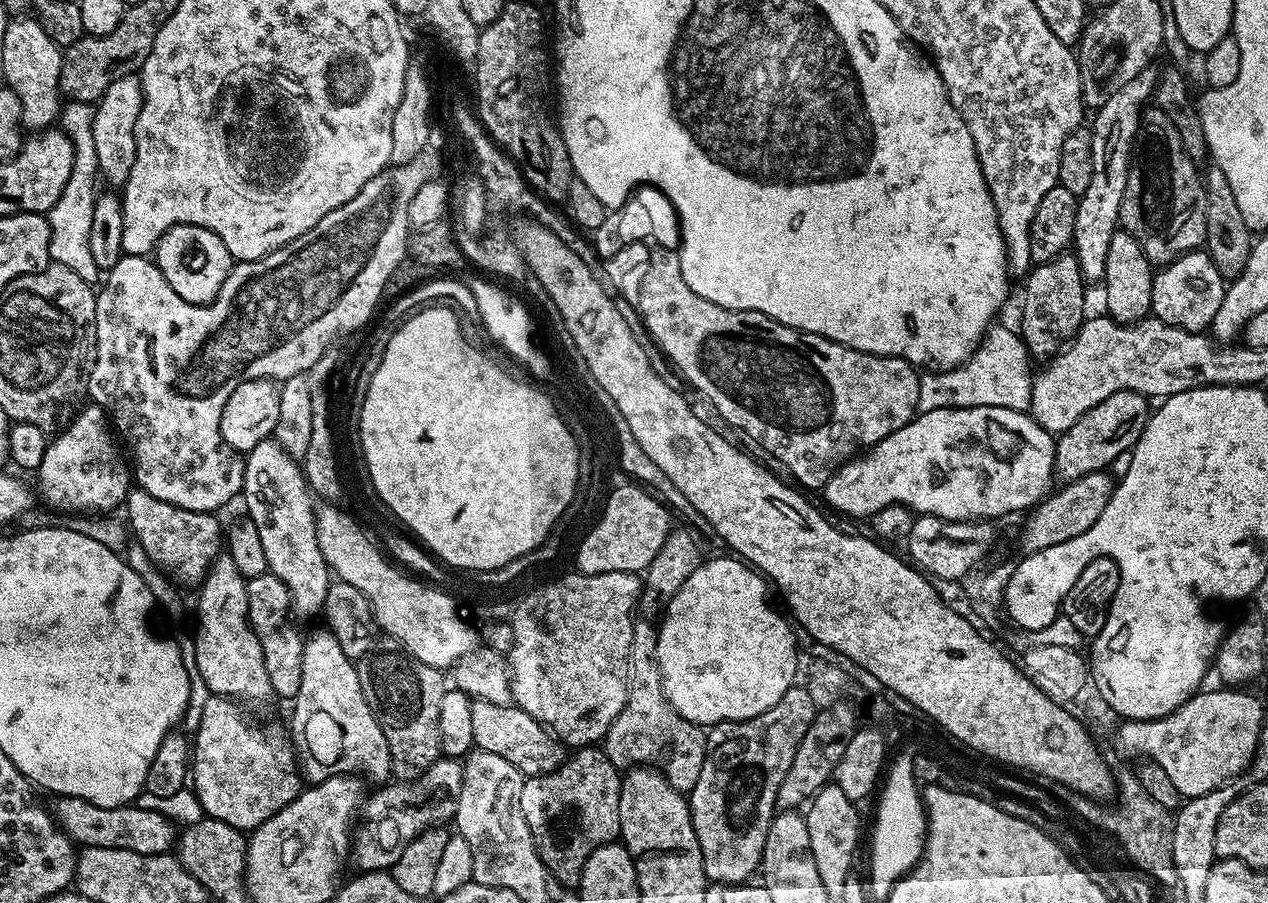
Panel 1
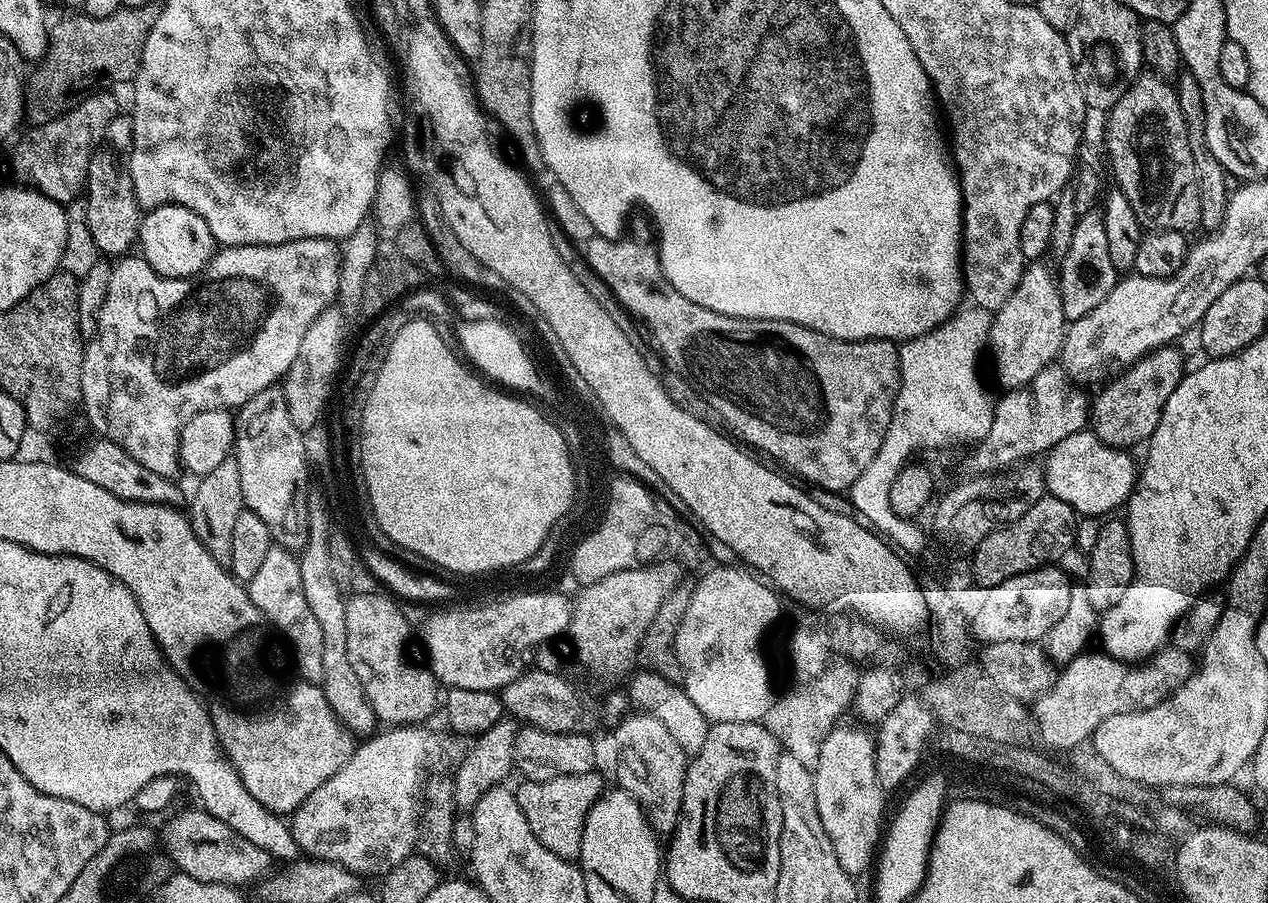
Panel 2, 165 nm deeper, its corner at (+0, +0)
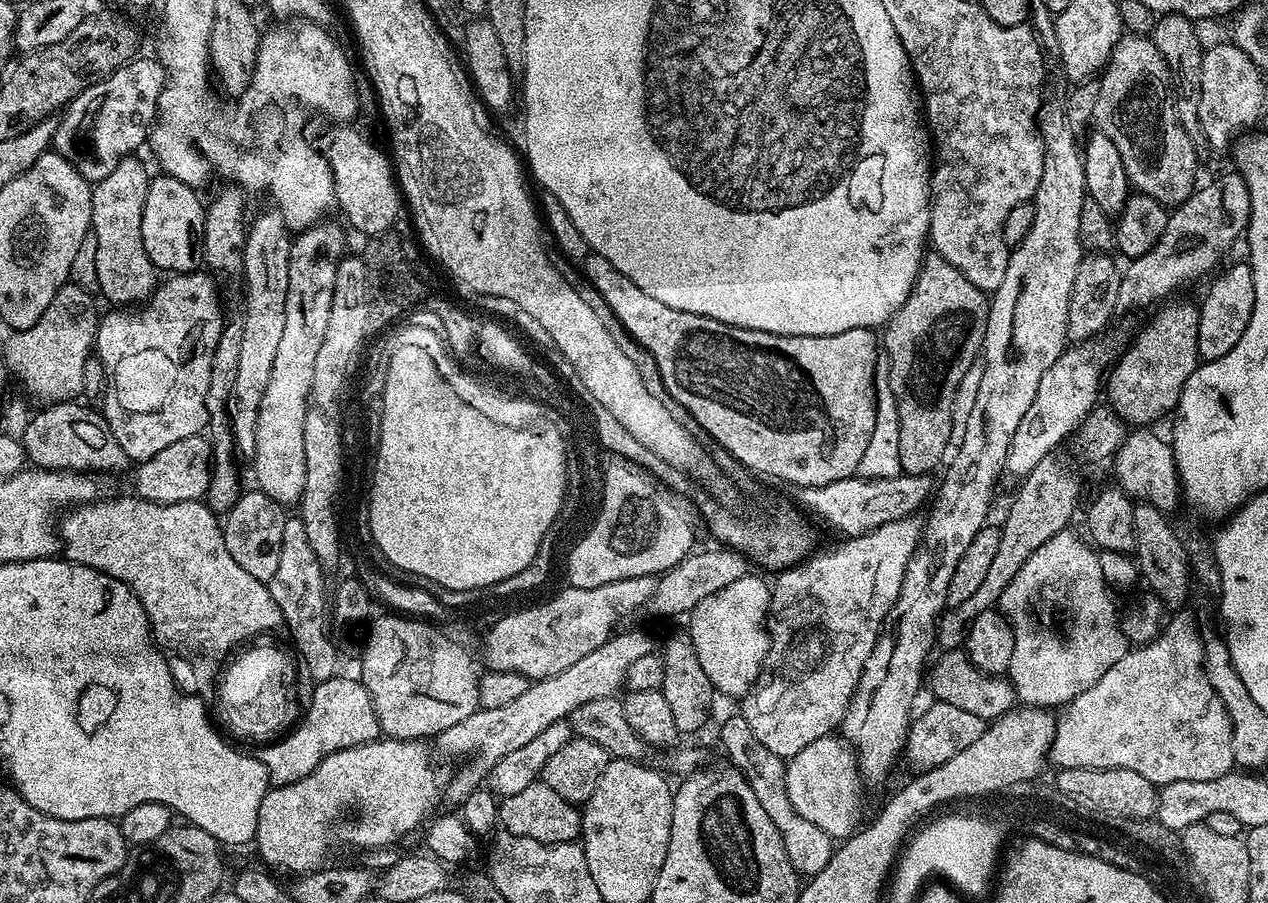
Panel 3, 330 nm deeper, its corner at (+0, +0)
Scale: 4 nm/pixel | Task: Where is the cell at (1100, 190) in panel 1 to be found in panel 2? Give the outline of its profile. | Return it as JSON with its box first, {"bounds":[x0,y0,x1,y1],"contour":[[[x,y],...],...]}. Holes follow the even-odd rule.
{"bounds":[1058,211,1118,322],"contour":[[[1099,211],[1085,212],[1077,219],[1074,226],[1074,238],[1070,238],[1070,246],[1062,254],[1064,260],[1058,267],[1058,283],[1062,310],[1065,321],[1071,322],[1082,318],[1082,314],[1090,314],[1094,306],[1099,306],[1105,300],[1106,294],[1114,290],[1118,273],[1114,261],[1108,253],[1106,243],[1106,226],[1104,217]]]}

